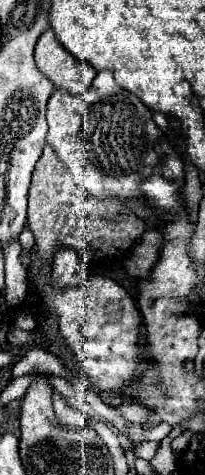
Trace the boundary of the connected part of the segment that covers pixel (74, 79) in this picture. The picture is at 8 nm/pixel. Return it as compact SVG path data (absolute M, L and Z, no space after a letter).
M46 30L36 42L34 60L56 88L64 88L72 94L82 94L88 86L92 86L98 74L88 62L76 60L76 56L58 42L52 30Z

